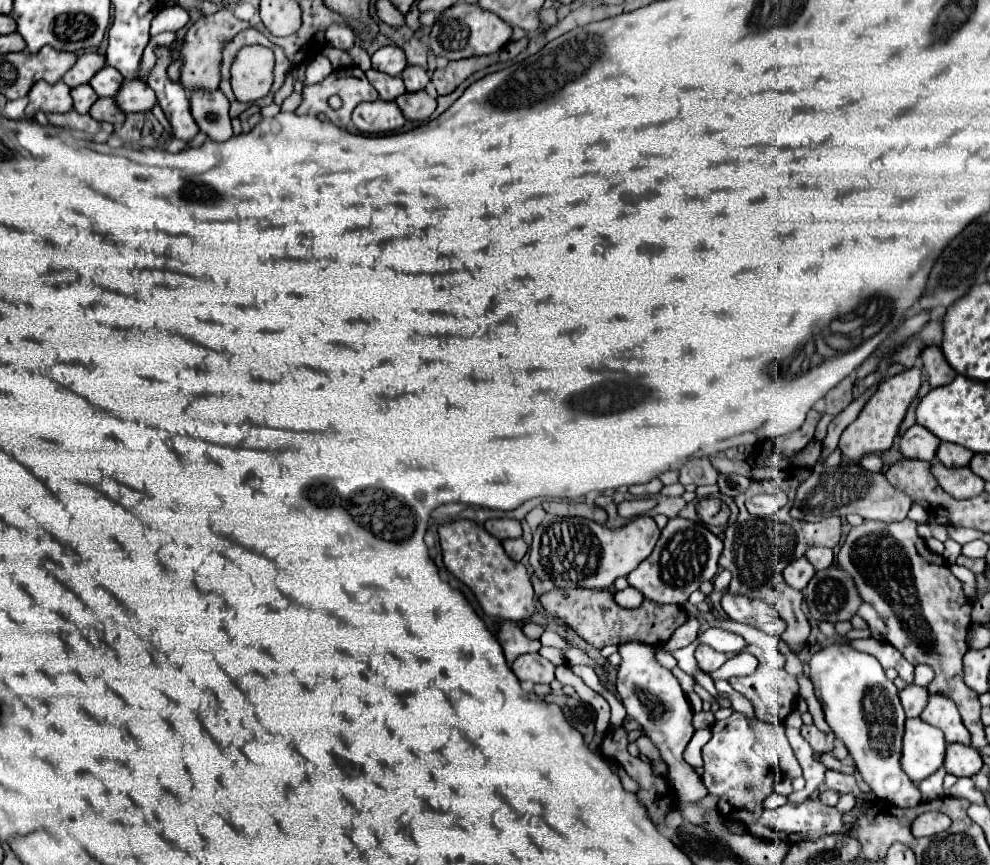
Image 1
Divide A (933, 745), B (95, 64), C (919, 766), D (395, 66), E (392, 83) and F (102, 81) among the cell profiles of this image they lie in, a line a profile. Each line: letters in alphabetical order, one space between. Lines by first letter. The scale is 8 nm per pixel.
A C
B
D
E
F

